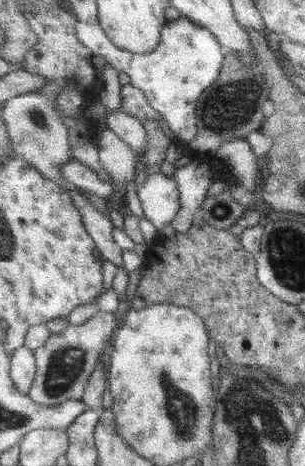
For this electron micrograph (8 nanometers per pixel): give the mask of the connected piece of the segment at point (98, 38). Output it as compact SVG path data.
M184 17L166 25L161 43L153 53L142 54L121 49L101 25L89 25L79 21L75 29L83 43L92 49L98 58L106 58L108 63L113 63L119 71L124 71L131 77L132 84L139 87L152 106L163 114L176 136L177 144L181 147L188 145L198 136L199 99L219 81L226 62L227 50L216 33L191 18Z

